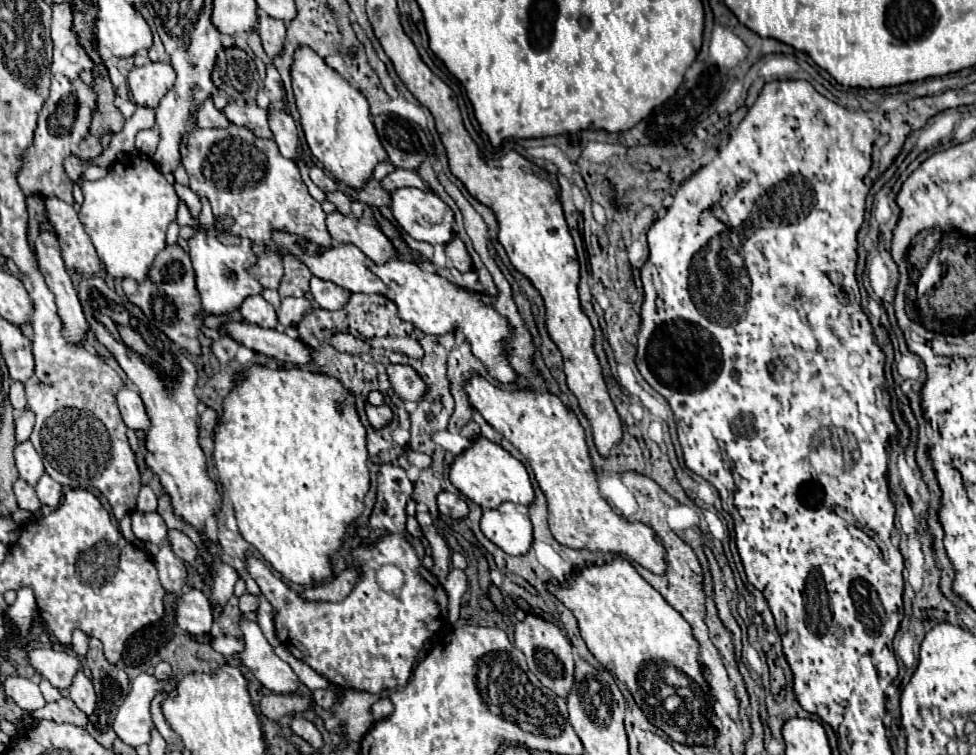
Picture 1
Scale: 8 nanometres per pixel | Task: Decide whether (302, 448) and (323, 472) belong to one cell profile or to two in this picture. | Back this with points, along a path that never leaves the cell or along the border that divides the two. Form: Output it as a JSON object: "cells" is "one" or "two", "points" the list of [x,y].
{"cells":"one","points":[[325,452]]}

